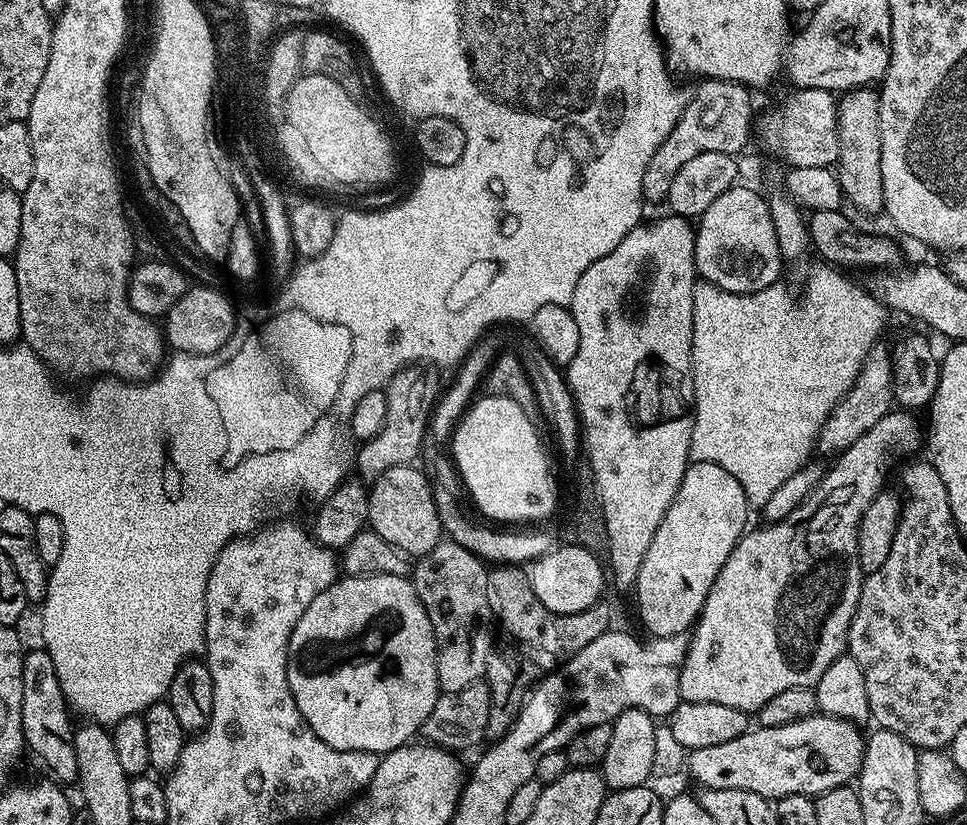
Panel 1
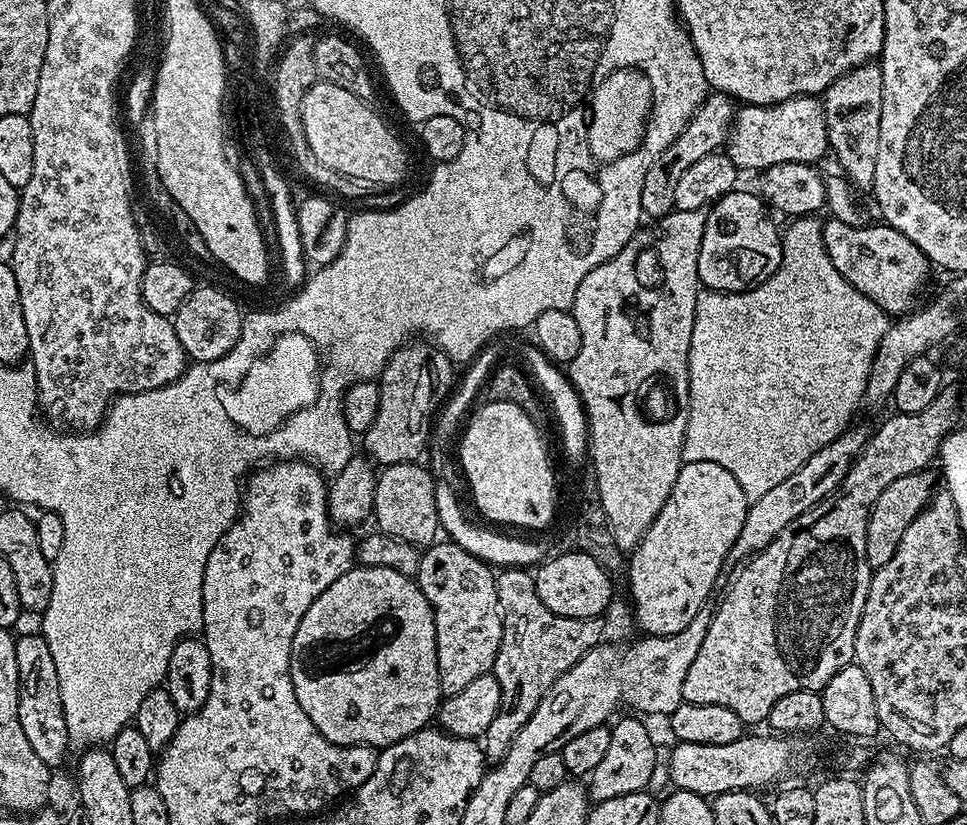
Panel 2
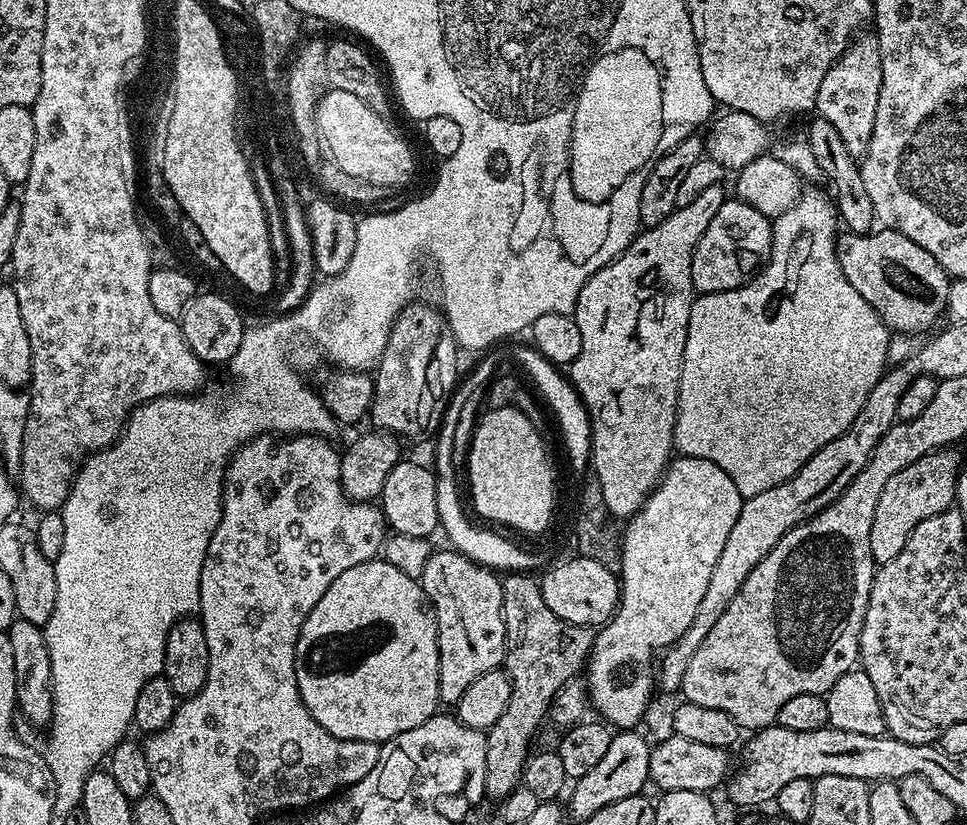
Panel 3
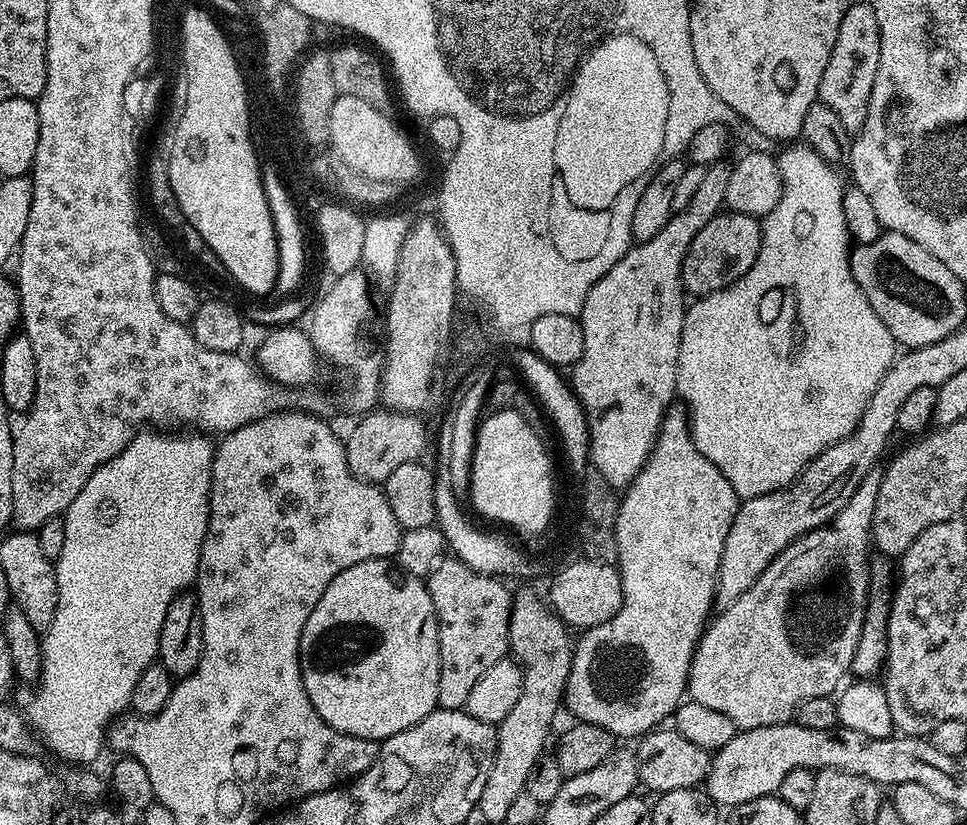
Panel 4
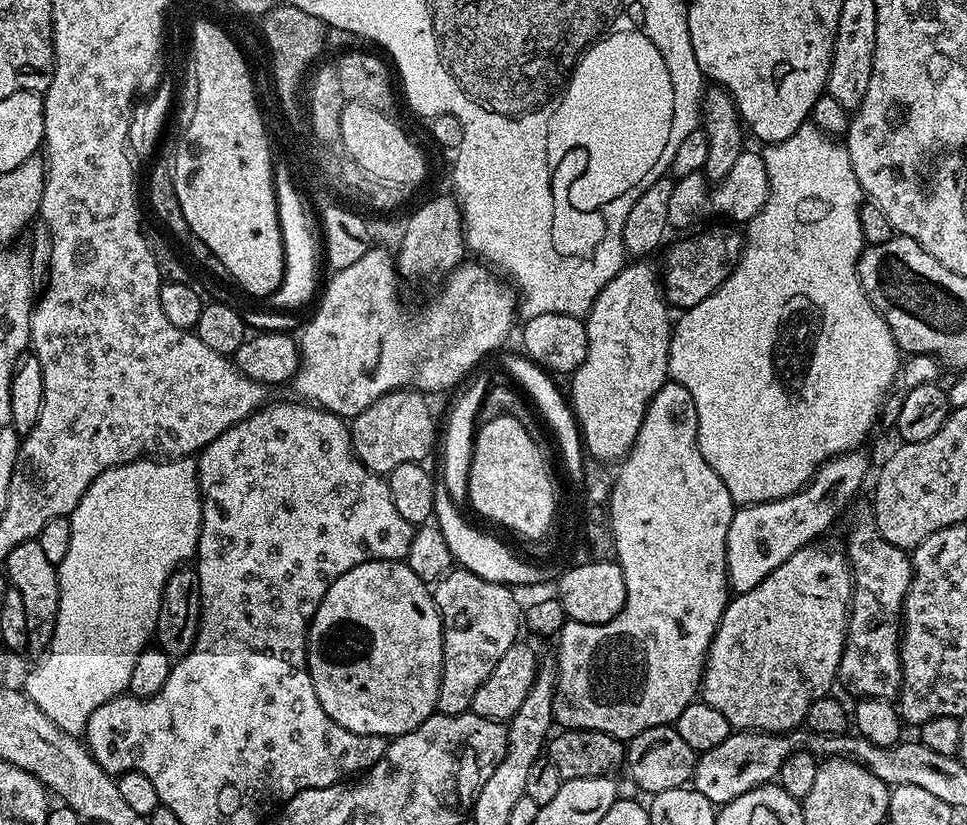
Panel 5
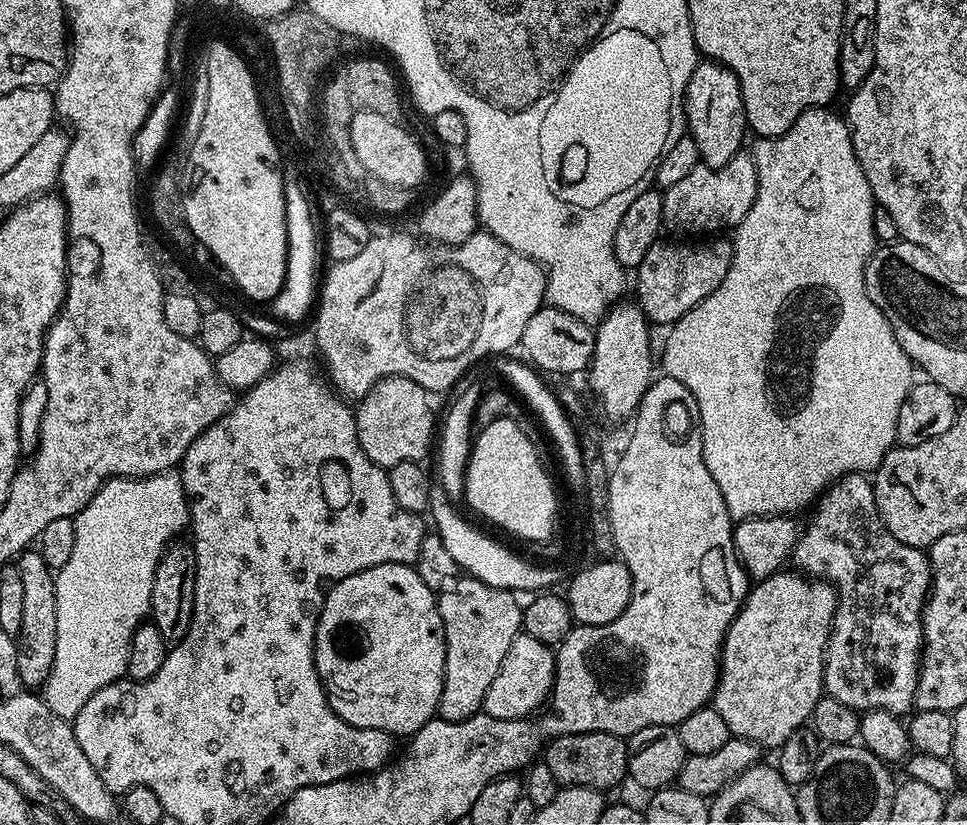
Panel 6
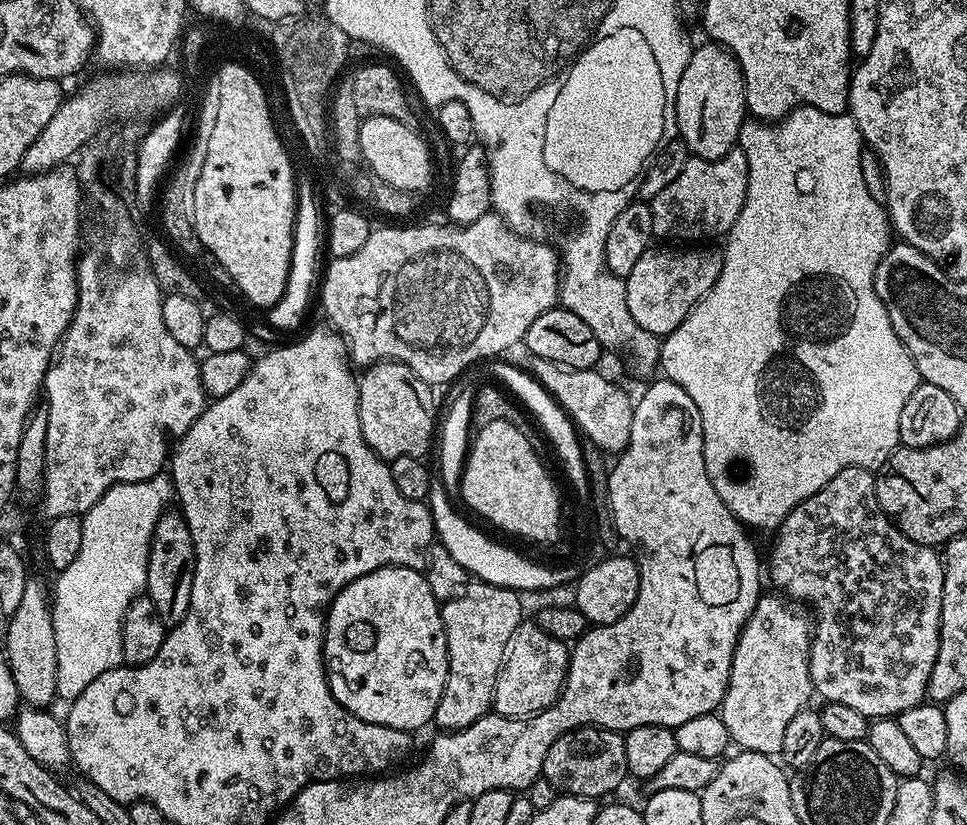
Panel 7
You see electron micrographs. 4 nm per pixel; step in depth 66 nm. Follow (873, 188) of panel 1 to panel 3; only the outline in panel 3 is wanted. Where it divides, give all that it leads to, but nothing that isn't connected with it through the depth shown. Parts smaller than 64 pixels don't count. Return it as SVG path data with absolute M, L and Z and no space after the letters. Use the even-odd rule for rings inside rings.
M861 30L852 38L848 49L840 55L826 70L826 78L822 78L822 86L818 86L815 111L822 119L830 122L838 130L842 142L846 144L846 150L855 158L862 158L870 146L870 134L874 134L874 110L878 110L878 93L882 90L882 54L880 43L875 31Z

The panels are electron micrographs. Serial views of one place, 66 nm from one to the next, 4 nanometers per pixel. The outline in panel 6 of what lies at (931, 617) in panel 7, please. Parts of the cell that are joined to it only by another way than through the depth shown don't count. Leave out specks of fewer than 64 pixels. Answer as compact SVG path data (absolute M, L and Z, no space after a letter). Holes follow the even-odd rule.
M864 474L841 476L815 501L812 517L791 549L790 564L804 574L819 574L831 582L838 597L828 651L824 653L824 692L846 702L846 706L863 714L886 710L904 714L916 702L920 673L920 650L924 646L921 616L924 601L932 587L932 568L925 549L898 542L882 522L876 505L873 481Z

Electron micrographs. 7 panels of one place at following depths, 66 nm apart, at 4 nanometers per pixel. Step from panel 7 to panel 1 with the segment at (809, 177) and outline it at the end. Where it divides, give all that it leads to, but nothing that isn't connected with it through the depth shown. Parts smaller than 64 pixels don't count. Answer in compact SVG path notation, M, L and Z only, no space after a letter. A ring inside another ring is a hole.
M817 263L817 268L808 276L804 284L804 293L800 296L800 304L783 288L783 283L771 284L757 292L737 294L726 292L712 294L716 296L704 296L698 294L694 298L694 330L692 331L692 377L694 378L694 398L696 399L696 417L694 418L694 430L690 442L689 457L693 461L705 464L717 464L722 466L742 486L742 490L748 499L748 507L752 510L762 510L766 502L770 500L770 494L790 478L800 468L809 463L808 455L816 448L816 438L819 436L826 418L834 410L834 406L854 386L858 378L858 370L862 370L862 362L870 350L870 346L881 339L880 331L884 328L884 315L886 309L873 298L867 287L859 288L852 280L843 276L841 269L829 266L827 263Z

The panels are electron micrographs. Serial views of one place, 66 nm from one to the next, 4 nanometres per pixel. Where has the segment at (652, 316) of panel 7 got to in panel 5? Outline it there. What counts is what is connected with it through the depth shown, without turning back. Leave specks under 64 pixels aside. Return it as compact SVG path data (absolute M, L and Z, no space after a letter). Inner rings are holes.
M708 228L705 232L695 232L688 234L693 234L693 236L678 241L664 256L664 268L662 267L664 298L676 310L694 306L702 302L702 298L714 294L714 290L718 290L718 286L722 286L722 282L726 282L726 278L730 278L730 274L736 269L736 264L740 261L740 255L744 249L743 235L739 231L736 233L732 228Z

